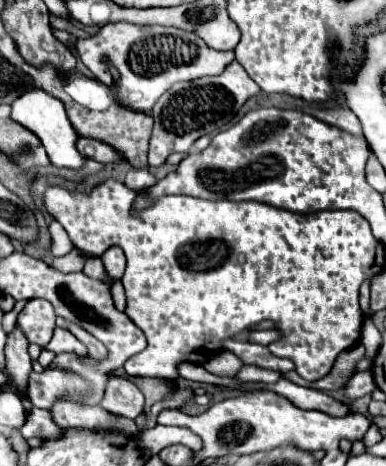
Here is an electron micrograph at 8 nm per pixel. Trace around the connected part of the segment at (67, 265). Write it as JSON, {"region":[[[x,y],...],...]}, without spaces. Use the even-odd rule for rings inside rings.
{"region":[[[74,249],[72,253],[68,253],[64,257],[56,257],[52,267],[58,269],[60,273],[76,273],[76,271],[82,271],[86,259],[88,257],[84,253],[78,253],[78,249]]]}

